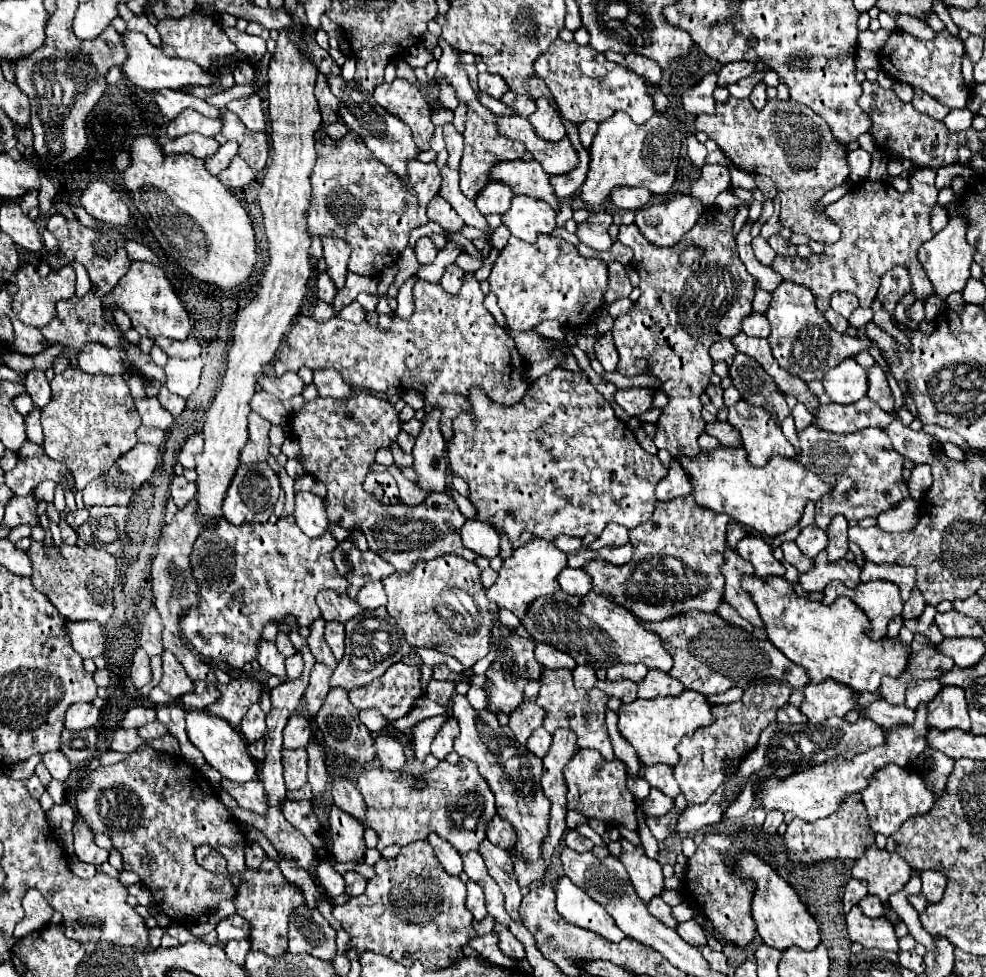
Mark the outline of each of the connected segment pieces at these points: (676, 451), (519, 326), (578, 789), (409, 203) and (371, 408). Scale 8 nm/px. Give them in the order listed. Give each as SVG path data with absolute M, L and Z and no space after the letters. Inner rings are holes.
M737 207L729 211L705 209L691 233L683 235L671 249L651 245L633 223L619 227L619 241L635 253L631 267L641 277L641 297L635 307L623 317L617 317L613 325L613 337L621 359L617 371L625 377L651 375L659 381L653 389L667 393L669 401L661 409L653 441L657 449L667 449L671 457L695 457L701 451L697 437L705 431L705 421L701 417L703 405L699 397L713 375L709 347L715 341L741 333L741 321L753 311L753 277L745 271L731 235L735 215ZM687 247L703 251L693 265L683 265L679 261Z
M539 235L535 243L527 243L511 237L491 269L489 283L511 329L531 331L547 319L555 319L567 329L581 329L591 323L595 311L603 305L609 271L603 259L581 257L577 247L563 239Z
M579 749L563 773L569 789L567 809L579 811L587 819L599 819L615 827L627 827L629 831L637 831L635 797L627 789L627 769L623 761L605 761L595 749Z
M321 129L315 133L315 149L317 149L317 163L311 173L311 205L307 209L307 233L311 237L337 237L351 245L351 259L349 259L349 271L363 277L379 277L381 271L401 257L401 251L407 247L409 233L415 227L425 225L427 219L427 205L429 201L439 193L441 175L435 165L423 163L423 161L411 161L409 173L411 173L411 185L403 185L383 163L375 161L369 153L369 149L363 145L361 137L355 131L349 131L341 139L331 139Z
M355 391L347 401L319 397L307 401L303 409L293 415L291 431L297 433L301 445L299 463L303 471L326 486L329 522L347 531L357 527L367 537L369 549L387 559L397 571L407 571L417 559L435 559L445 551L467 561L477 557L459 541L459 529L467 519L449 495L431 493L421 505L407 507L383 505L363 491L363 481L375 465L377 449L389 447L401 431L397 409L387 399L363 391Z

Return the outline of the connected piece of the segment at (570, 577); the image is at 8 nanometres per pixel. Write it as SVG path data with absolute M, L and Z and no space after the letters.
M563 569L559 573L559 585L569 595L587 595L593 591L593 581L585 569Z

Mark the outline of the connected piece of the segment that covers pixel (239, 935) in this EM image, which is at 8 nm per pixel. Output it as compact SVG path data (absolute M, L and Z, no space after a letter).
M229 915L229 917L221 919L215 925L215 933L217 933L217 941L221 945L225 945L231 939L245 939L247 937L247 925L243 925L243 919L241 917Z

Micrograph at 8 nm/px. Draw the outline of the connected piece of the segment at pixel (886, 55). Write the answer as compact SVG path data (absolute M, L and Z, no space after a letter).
M949 29L937 31L935 39L931 39L931 41L917 39L917 37L909 35L909 33L905 33L905 31L895 31L887 39L887 49L883 45L883 49L879 51L879 61L881 61L883 71L887 71L889 75L893 75L895 79L899 79L903 83L909 83L911 87L919 87L919 89L927 91L931 97L937 97L941 103L945 103L951 109L963 109L967 105L967 99L969 99L969 89L967 89L967 85L963 81L963 75L961 75L963 55L965 55L963 41L959 37L955 37L955 35L951 35Z

